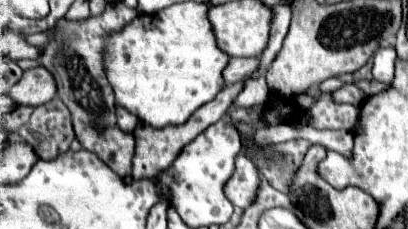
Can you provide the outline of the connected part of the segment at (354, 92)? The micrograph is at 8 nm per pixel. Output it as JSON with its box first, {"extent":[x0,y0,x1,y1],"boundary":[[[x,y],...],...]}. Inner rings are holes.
{"extent":[332,82,366,106],"boundary":[[[348,82],[348,84],[344,84],[342,88],[334,90],[332,96],[334,96],[338,102],[352,102],[352,104],[356,104],[356,106],[362,106],[362,102],[366,100],[366,94],[364,94],[356,84],[352,84],[352,82]]]}

